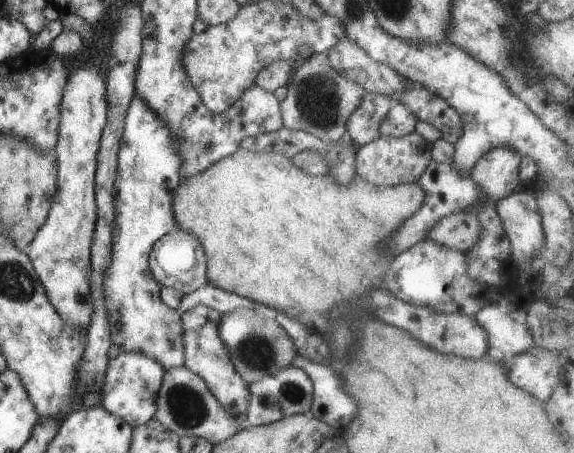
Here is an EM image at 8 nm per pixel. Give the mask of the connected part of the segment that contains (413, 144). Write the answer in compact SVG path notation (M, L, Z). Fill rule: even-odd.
M415 130L399 137L380 136L358 148L355 158L356 174L372 184L392 186L416 183L433 159L433 143Z

